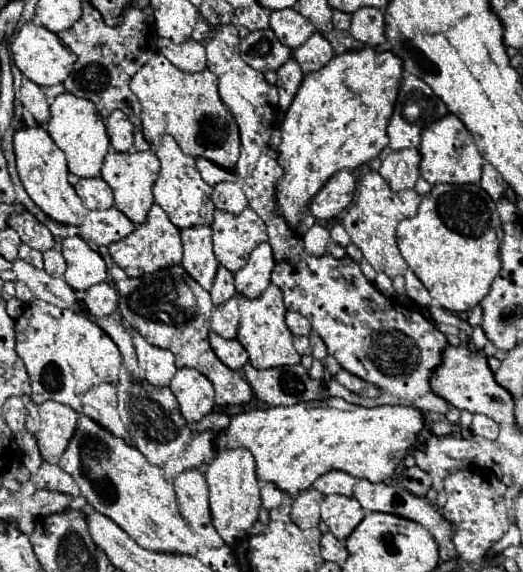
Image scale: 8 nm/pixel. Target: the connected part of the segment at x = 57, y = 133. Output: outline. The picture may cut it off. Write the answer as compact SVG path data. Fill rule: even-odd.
M61 93L51 101L51 119L47 123L47 131L53 137L53 141L57 143L57 147L65 153L67 157L67 165L69 171L77 177L97 177L105 155L111 147L111 139L107 133L107 125L105 119L99 115L99 111L95 109L95 105L85 99L85 97L77 97L71 93Z

